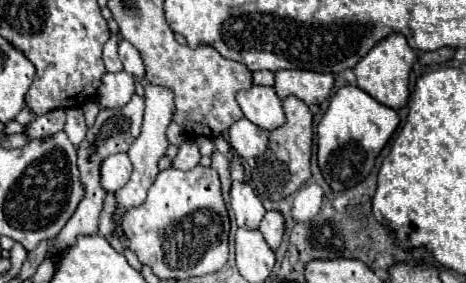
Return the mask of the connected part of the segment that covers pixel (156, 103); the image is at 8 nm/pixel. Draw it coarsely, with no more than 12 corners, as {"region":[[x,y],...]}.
{"region":[[146,84],[140,136],[128,150],[130,182],[114,192],[114,236],[120,218],[146,200],[166,154],[174,114],[168,88]]}

